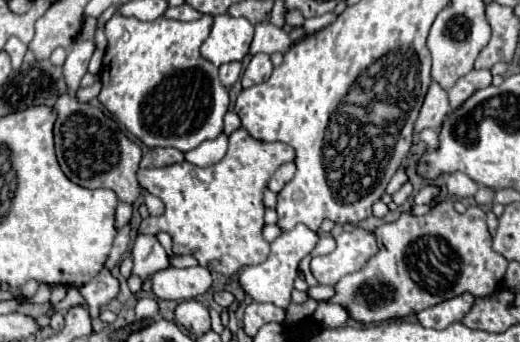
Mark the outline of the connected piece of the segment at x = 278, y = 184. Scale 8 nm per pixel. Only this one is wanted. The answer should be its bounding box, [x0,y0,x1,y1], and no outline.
[269,162,295,192]

